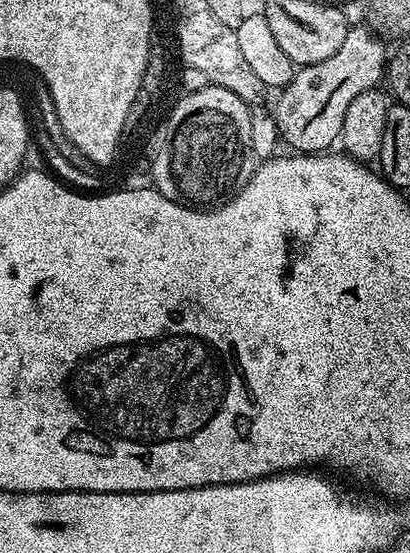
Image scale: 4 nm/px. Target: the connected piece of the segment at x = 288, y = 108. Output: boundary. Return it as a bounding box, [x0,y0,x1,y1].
[272,24,387,154]

